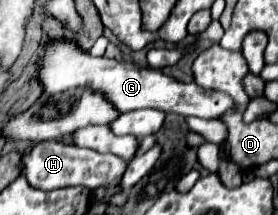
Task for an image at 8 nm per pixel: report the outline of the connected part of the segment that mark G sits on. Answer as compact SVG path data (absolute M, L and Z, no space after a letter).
M46 39L38 57L38 81L42 81L42 95L54 95L62 93L66 89L76 89L76 87L86 87L90 91L102 93L106 101L112 101L112 105L120 111L134 111L134 109L160 109L164 113L176 113L176 115L194 115L194 117L204 117L204 119L218 119L228 107L232 107L232 97L220 91L208 91L198 87L196 83L180 83L168 75L164 75L158 69L148 69L148 67L138 67L136 63L126 63L118 59L108 59L108 57L94 57L88 51L84 51L78 41L74 39Z

